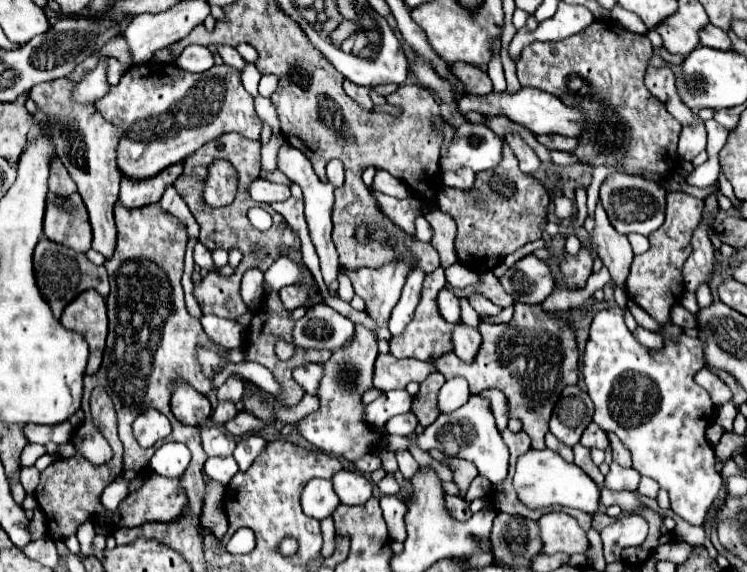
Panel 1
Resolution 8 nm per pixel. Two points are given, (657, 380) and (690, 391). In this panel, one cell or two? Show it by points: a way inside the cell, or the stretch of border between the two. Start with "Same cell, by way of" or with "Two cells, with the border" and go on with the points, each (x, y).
Same cell, by way of (674, 389)

